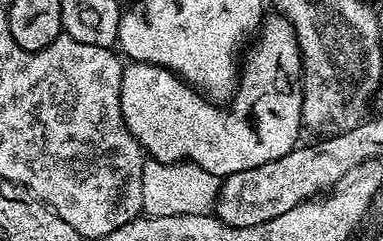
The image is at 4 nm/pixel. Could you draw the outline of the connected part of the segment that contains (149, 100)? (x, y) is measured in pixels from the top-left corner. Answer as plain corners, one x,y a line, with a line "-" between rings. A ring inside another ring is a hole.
283,16
273,17
277,18
270,22
268,19
248,47
239,70
239,85
227,108
209,101
204,94
162,66
130,61
122,69
123,120
148,157
160,162
193,162
223,180
229,174
243,172
247,168
259,168
259,164
267,164
267,160
279,160
279,156
292,152
299,142
297,130
302,129
301,49
297,47
293,25

